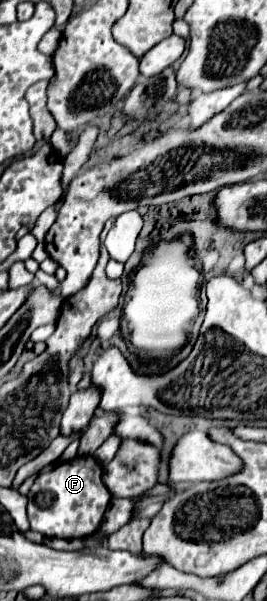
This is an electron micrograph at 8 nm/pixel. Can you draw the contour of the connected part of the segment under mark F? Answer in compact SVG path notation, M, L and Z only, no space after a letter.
M75 457L71 461L55 465L43 475L37 475L35 483L31 485L27 505L31 529L49 539L81 539L93 535L111 501L111 493L103 485L101 475L103 467L95 457Z

